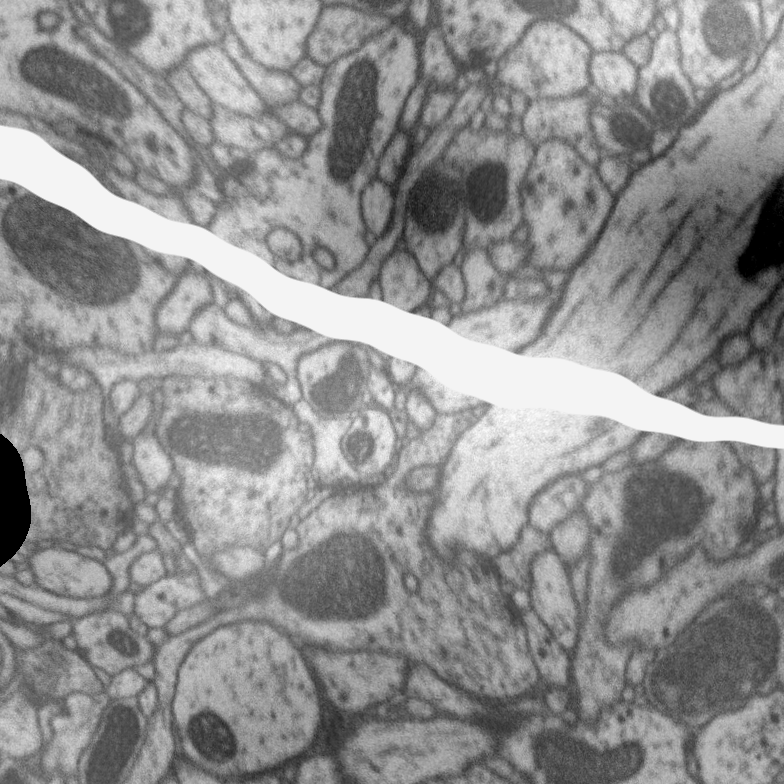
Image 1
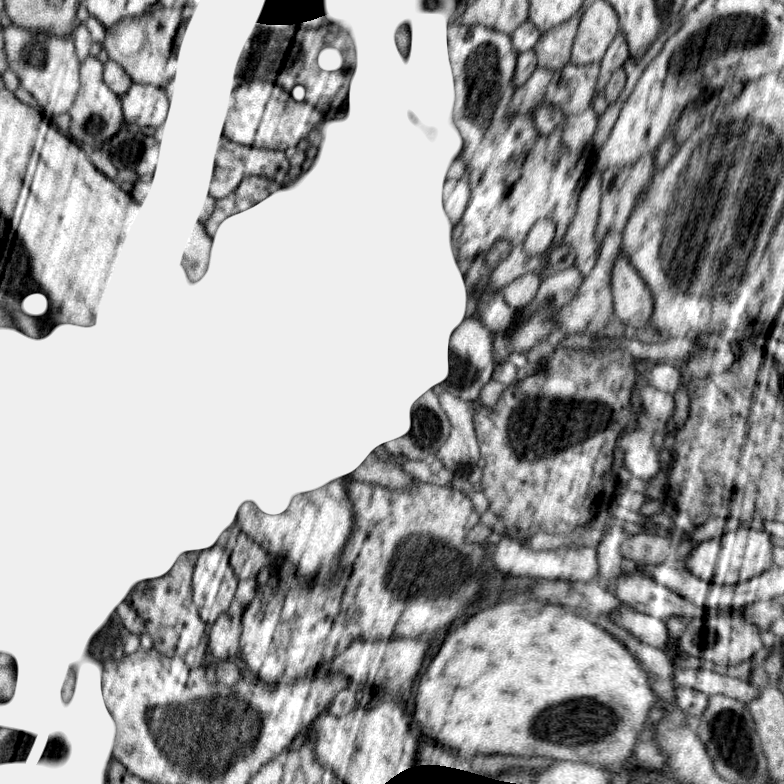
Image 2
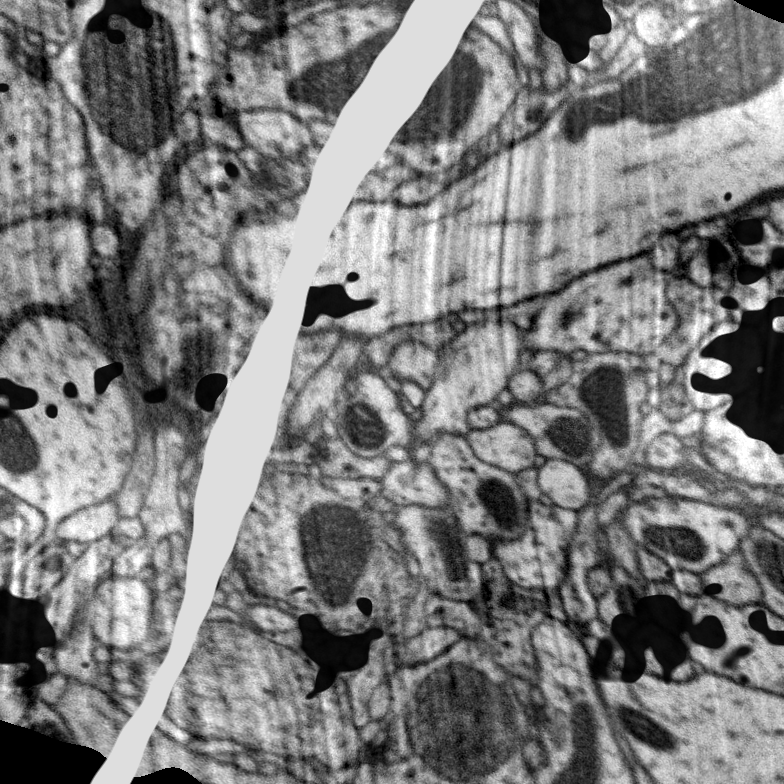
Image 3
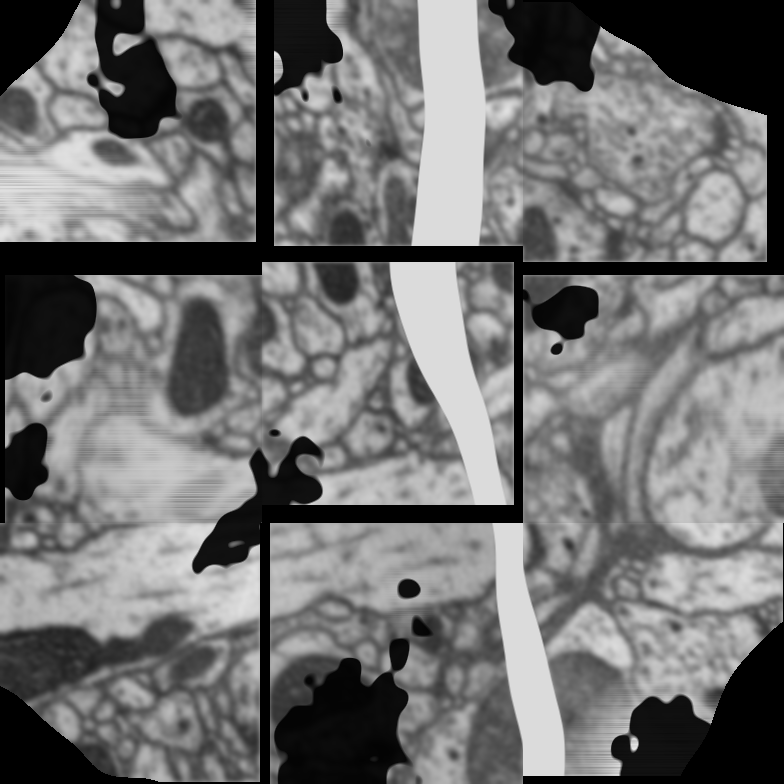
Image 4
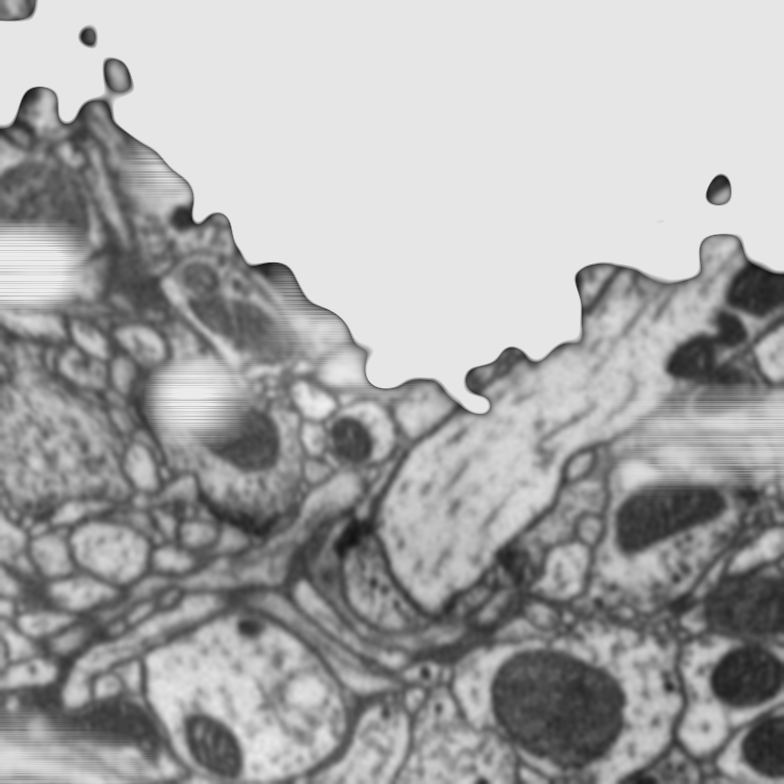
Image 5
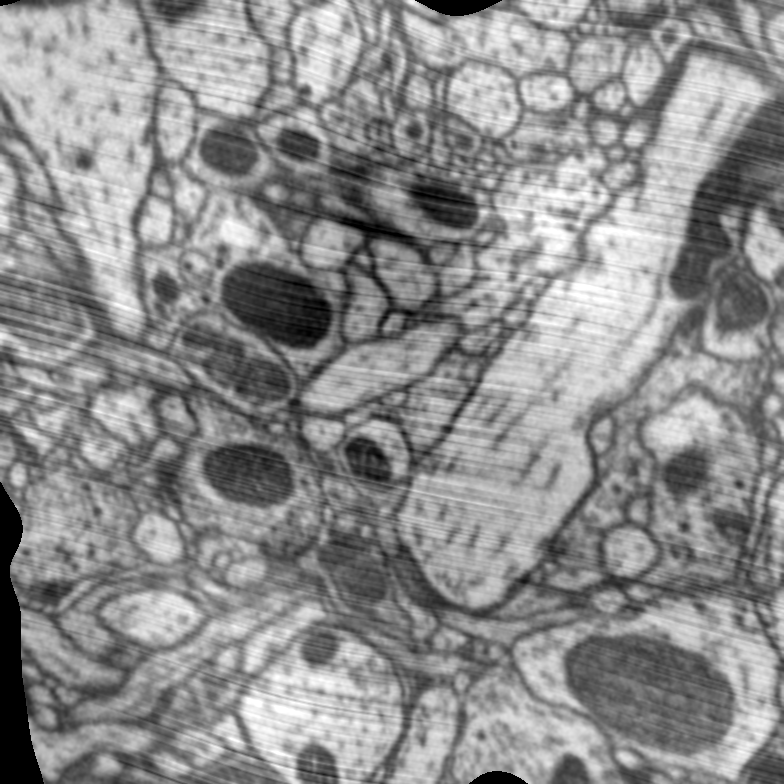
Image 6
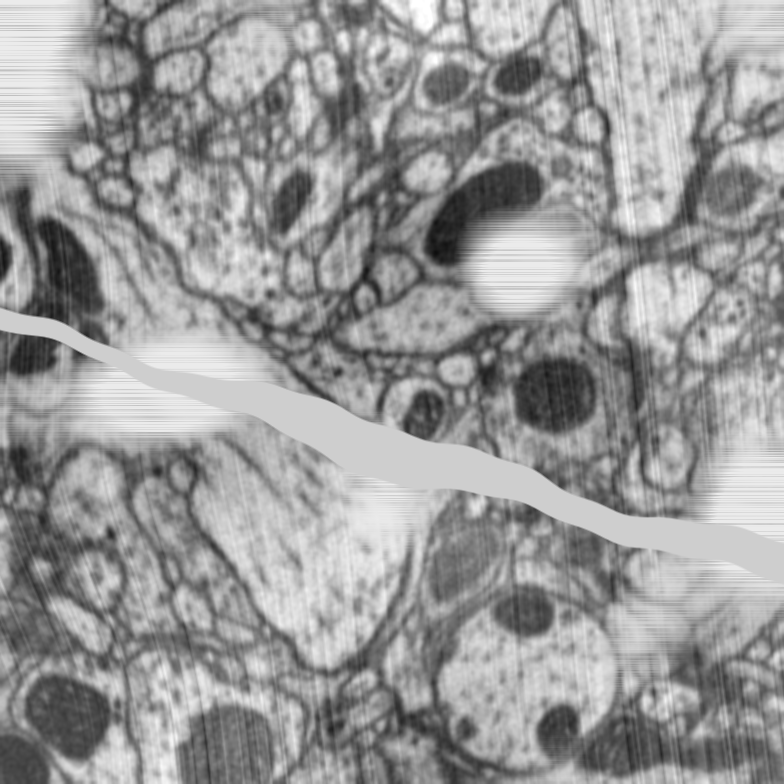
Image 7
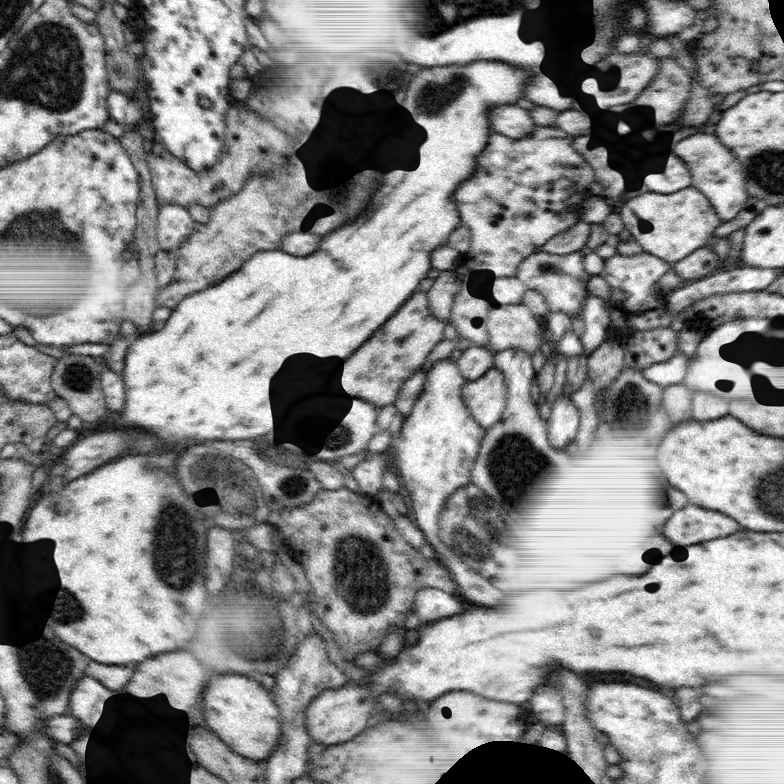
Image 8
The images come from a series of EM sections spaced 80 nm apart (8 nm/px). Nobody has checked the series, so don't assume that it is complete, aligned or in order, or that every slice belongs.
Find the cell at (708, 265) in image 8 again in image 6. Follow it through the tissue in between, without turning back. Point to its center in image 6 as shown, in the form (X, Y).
(417, 94)

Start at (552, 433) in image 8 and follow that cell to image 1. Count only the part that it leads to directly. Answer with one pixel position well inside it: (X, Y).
(376, 204)

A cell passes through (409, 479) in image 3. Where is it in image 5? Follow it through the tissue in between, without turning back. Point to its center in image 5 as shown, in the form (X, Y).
(315, 403)

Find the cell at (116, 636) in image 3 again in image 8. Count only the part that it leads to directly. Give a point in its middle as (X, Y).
(239, 712)

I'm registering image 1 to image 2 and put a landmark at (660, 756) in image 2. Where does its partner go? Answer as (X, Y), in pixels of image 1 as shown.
(164, 760)

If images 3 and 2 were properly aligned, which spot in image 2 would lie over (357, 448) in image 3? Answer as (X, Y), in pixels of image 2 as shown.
(447, 432)

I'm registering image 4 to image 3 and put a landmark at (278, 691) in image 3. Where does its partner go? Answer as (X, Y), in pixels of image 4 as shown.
(621, 135)

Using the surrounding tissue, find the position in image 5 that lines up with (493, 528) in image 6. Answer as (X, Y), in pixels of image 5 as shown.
(456, 532)

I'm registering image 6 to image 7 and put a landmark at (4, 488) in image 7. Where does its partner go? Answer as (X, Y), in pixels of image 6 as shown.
(782, 419)

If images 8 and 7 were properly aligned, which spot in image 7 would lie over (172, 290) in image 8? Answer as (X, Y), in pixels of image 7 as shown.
(245, 620)

